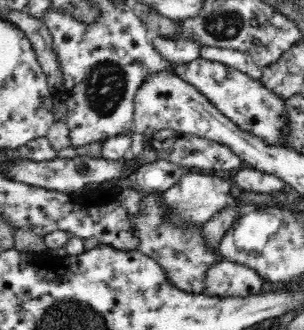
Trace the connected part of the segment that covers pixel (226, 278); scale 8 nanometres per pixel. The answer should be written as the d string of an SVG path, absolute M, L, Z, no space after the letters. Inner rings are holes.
M221 261L206 272L204 292L209 296L247 296L259 294L264 280L248 266Z

